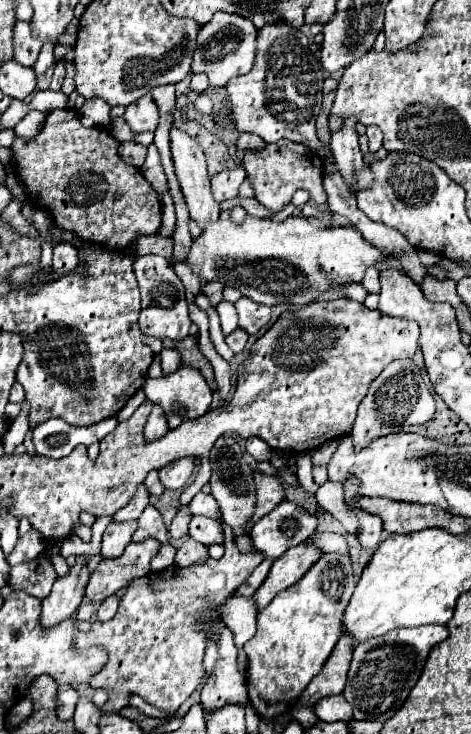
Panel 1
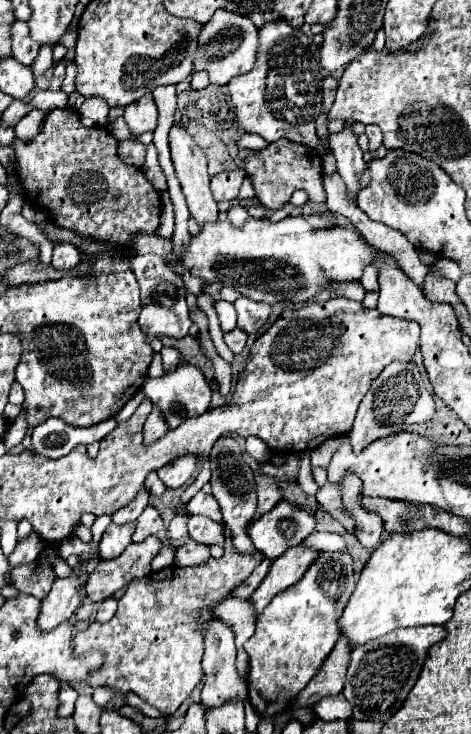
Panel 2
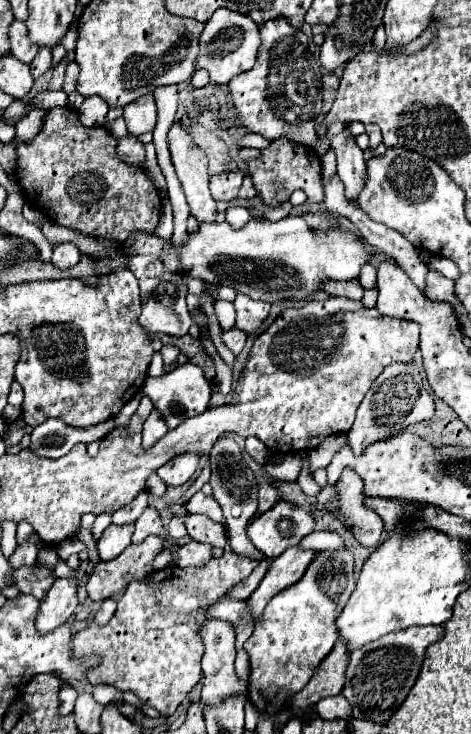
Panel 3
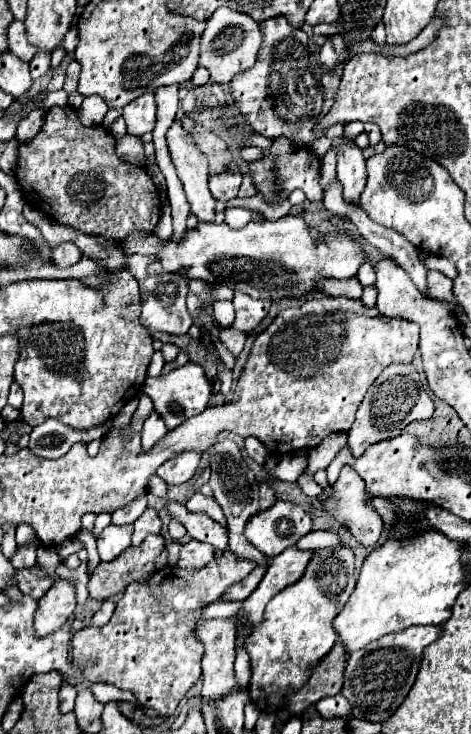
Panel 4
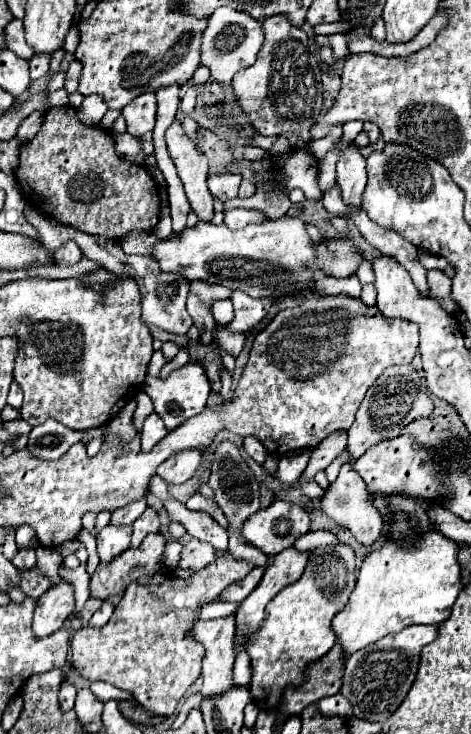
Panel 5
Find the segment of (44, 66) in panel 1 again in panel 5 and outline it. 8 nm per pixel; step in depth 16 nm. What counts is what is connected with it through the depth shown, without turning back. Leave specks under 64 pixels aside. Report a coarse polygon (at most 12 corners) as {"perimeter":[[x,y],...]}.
{"perimeter":[[32,56],[30,78],[38,80],[48,72],[48,56]]}

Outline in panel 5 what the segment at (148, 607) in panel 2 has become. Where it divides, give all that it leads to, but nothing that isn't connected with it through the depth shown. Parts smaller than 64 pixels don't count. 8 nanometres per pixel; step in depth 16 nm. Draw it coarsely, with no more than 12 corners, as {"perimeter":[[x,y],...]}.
{"perimeter":[[200,572],[132,582],[106,626],[70,640],[74,668],[172,716],[200,676],[196,608],[242,580]]}

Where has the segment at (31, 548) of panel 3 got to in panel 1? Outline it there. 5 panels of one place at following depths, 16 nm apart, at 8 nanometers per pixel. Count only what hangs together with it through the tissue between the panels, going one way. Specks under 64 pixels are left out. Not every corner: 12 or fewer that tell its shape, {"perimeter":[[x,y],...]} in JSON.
{"perimeter":[[30,530],[18,540],[8,564],[32,562],[46,548],[44,538]]}

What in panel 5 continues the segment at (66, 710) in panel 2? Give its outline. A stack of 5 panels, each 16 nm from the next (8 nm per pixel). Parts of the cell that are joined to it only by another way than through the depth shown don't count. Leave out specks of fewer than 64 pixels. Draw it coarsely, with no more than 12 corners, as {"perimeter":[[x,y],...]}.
{"perimeter":[[68,680],[58,690],[60,708],[72,710],[76,686]]}

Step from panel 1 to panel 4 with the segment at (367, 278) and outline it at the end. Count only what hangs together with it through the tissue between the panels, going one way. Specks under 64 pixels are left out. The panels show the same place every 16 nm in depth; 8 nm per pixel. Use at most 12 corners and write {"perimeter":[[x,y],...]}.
{"perimeter":[[362,262],[358,280],[362,286],[374,284],[372,262]]}

